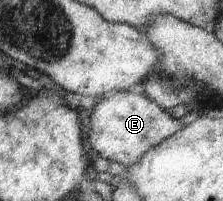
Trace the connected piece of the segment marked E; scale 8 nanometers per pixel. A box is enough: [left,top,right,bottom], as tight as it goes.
[89,90,182,166]

